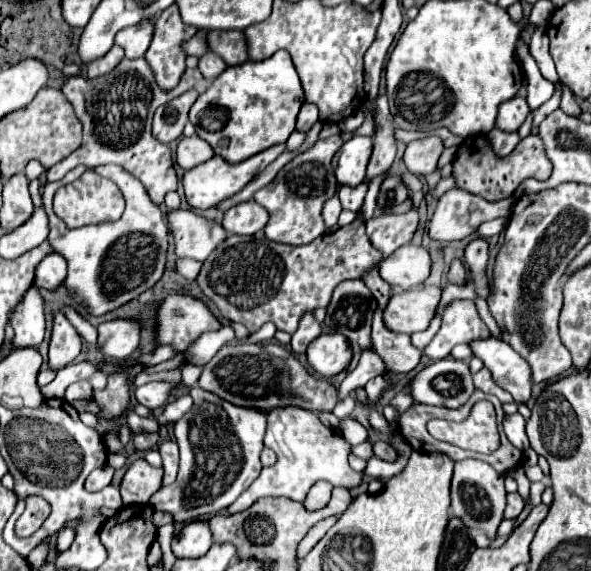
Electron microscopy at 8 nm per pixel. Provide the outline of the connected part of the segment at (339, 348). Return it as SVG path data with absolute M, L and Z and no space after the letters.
M341 333L319 335L307 347L309 365L323 377L335 377L351 363L351 345Z

